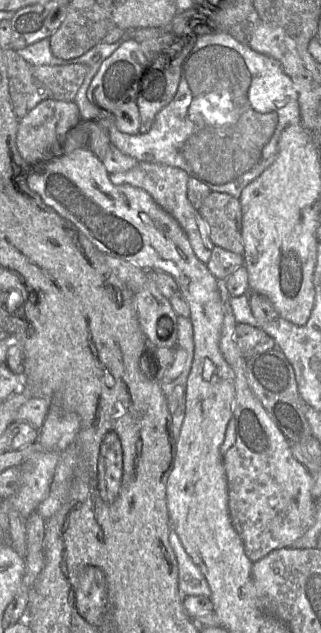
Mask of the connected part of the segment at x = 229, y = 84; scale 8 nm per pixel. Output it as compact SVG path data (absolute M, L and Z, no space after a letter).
M229 31L201 37L198 47L185 65L180 93L176 101L159 114L147 134L136 135L120 131L115 124L113 113L87 96L87 89L102 63L98 54L95 55L95 46L79 57L63 59L53 55L49 41L49 38L43 38L16 51L33 65L74 63L87 65L88 71L75 97L81 110L81 117L94 121L108 134L111 144L125 155L138 162L162 164L182 169L190 177L205 184L211 192L227 193L239 199L244 188L274 162L282 131L289 125L301 123L298 93L291 79L283 71L281 64L270 56L254 51L243 39Z

